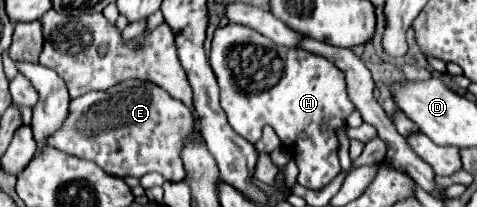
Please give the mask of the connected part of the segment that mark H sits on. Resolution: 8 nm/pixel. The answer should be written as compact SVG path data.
M226 24L224 28L216 28L214 32L210 68L220 86L220 106L236 134L256 144L262 136L262 128L272 126L282 142L282 148L294 154L294 162L300 170L298 184L304 188L320 190L338 176L340 172L338 130L346 126L346 118L356 108L346 92L346 80L342 72L338 72L338 68L334 68L330 60L318 54L302 52L298 48L280 46L268 40L266 36L254 32L252 28L240 24Z

